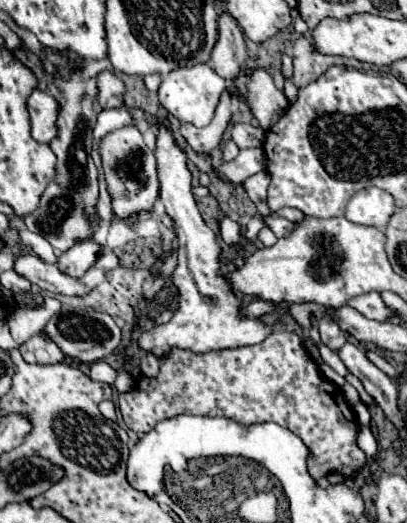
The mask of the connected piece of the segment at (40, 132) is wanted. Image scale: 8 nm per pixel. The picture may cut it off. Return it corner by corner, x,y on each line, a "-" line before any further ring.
39,89
27,99
27,111
31,117
31,137
39,143
49,143
55,137
55,119
57,119
57,101

